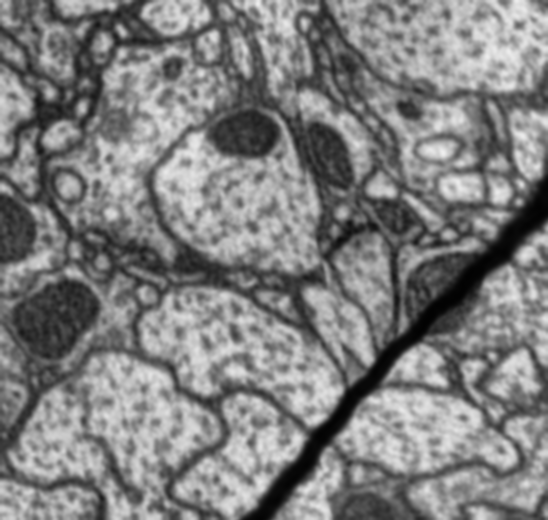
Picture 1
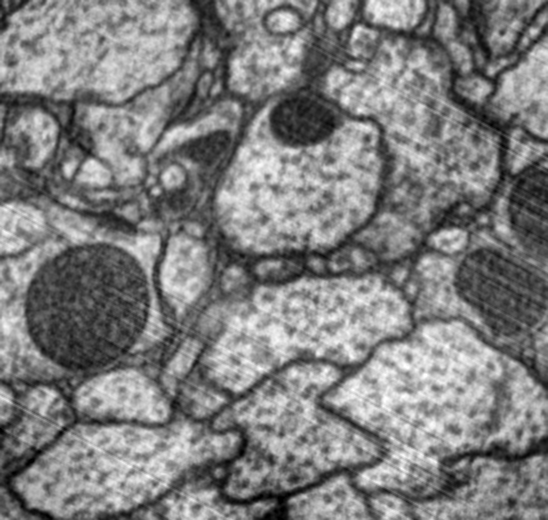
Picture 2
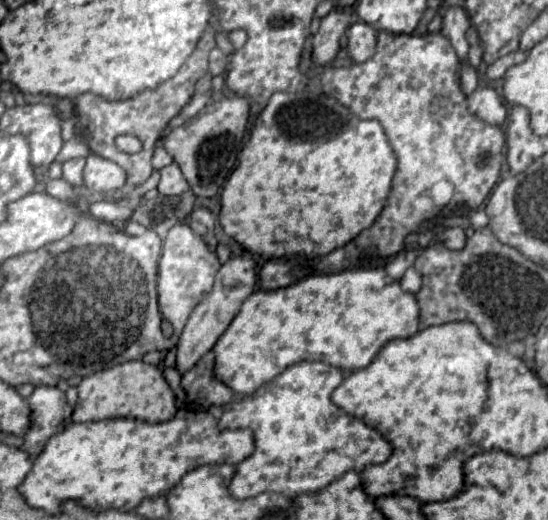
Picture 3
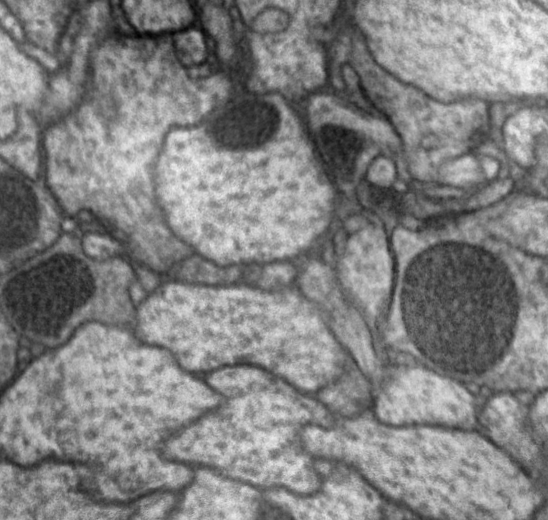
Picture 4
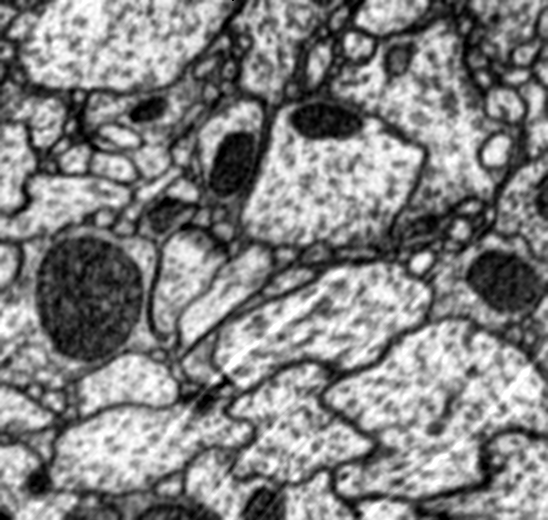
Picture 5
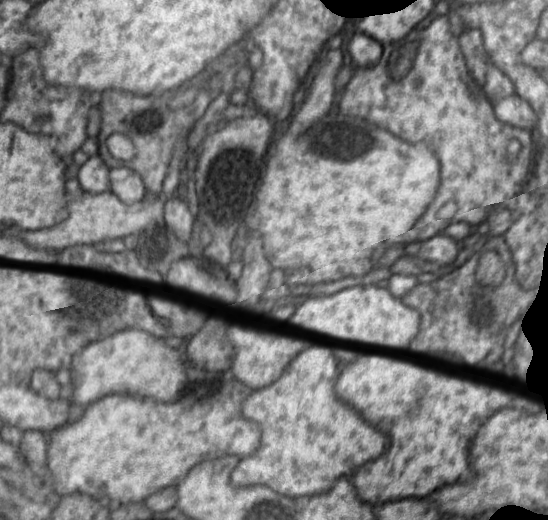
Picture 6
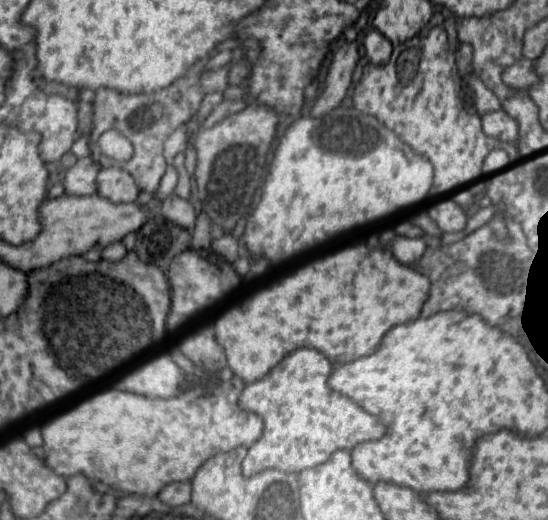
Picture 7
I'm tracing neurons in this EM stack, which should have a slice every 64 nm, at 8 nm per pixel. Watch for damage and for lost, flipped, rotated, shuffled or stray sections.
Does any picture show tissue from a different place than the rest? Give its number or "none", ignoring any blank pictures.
none

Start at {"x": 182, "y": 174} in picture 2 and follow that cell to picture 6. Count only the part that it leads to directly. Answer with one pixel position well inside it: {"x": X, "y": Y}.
{"x": 177, "y": 217}

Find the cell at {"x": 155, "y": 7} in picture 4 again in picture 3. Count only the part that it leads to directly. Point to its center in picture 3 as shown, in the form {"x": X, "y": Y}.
{"x": 394, "y": 8}

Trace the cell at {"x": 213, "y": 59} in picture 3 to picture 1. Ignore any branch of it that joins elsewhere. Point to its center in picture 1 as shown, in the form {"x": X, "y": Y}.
{"x": 322, "y": 54}

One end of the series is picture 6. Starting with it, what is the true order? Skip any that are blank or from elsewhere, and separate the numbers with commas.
6, 7, 5, 1, 3, 4, 2

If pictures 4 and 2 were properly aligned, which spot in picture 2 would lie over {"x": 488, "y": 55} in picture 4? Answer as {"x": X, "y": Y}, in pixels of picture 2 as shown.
{"x": 75, "y": 52}

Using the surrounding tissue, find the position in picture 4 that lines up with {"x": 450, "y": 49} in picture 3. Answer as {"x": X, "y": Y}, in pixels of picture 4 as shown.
{"x": 95, "y": 44}

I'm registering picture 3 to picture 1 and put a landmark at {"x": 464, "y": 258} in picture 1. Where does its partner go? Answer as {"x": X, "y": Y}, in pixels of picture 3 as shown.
{"x": 96, "y": 250}

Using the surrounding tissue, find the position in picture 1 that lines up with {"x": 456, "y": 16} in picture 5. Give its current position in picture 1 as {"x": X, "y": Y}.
{"x": 111, "y": 37}

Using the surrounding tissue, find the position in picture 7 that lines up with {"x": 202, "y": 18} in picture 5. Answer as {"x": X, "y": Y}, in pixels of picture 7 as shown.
{"x": 202, "y": 19}

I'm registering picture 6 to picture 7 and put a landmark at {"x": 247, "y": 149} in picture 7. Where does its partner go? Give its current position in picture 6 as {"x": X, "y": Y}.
{"x": 241, "y": 154}

